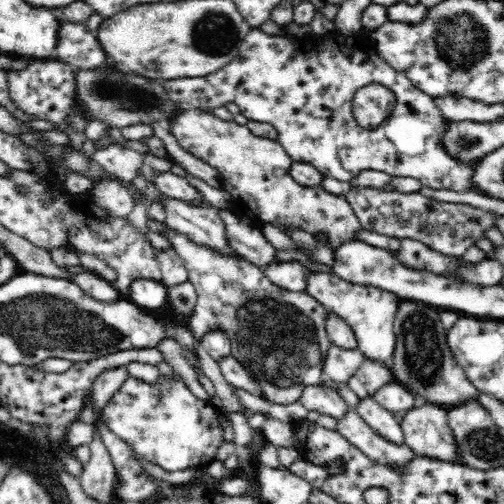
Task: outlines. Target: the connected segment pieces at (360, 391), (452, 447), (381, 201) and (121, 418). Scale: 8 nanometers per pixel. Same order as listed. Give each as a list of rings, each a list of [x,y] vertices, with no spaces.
[[[365,359],[354,376],[346,382],[361,399],[375,396],[386,384],[396,382],[392,370],[386,364]]]
[[[426,402],[410,408],[400,421],[405,443],[418,457],[462,464],[446,412],[447,407]]]
[[[360,186],[360,188],[350,188],[349,192],[347,192],[344,197],[346,197],[346,201],[348,201],[354,215],[360,219],[364,230],[392,238],[414,239],[448,257],[462,257],[464,251],[474,245],[476,240],[485,238],[484,230],[496,227],[494,216],[497,214],[492,211],[475,208],[468,204],[440,202],[427,198],[422,195],[420,191],[414,193],[402,193],[396,190],[387,192],[384,190],[384,187],[364,188]]]
[[[177,374],[176,377],[162,376],[156,384],[146,383],[134,377],[128,377],[114,396],[103,406],[101,416],[110,432],[126,441],[140,459],[149,464],[158,465],[166,472],[188,469],[204,470],[215,460],[218,446],[224,441],[222,429],[212,426],[219,410],[209,401],[198,398]]]

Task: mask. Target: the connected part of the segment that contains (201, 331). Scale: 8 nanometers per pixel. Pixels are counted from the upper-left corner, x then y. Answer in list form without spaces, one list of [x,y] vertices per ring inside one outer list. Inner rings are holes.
[[[169,228],[166,234],[160,233],[171,242],[174,251],[184,260],[188,269],[189,281],[195,286],[197,292],[196,308],[190,318],[186,317],[186,324],[191,329],[196,340],[196,353],[198,365],[204,374],[210,378],[215,387],[218,398],[222,399],[228,408],[238,409],[241,407],[235,396],[234,387],[224,378],[218,361],[214,360],[204,346],[198,342],[207,332],[221,330],[228,333],[231,338],[231,352],[241,365],[249,371],[262,388],[262,392],[270,402],[277,404],[291,404],[298,402],[304,386],[321,385],[324,381],[323,359],[333,342],[330,340],[326,330],[326,307],[317,301],[307,291],[290,292],[277,287],[264,274],[263,268],[255,266],[243,257],[226,257],[218,254],[207,246],[198,246],[189,238]]]

